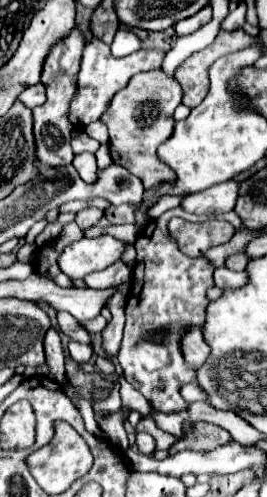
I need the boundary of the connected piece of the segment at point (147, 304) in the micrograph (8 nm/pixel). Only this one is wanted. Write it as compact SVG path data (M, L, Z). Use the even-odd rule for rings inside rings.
M173 208L161 214L157 220L151 220L139 234L135 242L137 262L133 268L133 280L131 280L133 286L125 310L127 320L125 320L125 330L123 330L121 350L119 350L119 360L127 382L135 390L139 390L155 410L161 412L187 408L187 402L181 398L179 388L181 384L195 382L195 376L181 356L177 344L177 336L181 336L181 330L177 328L177 324L183 322L183 324L203 326L205 308L209 304L205 292L207 288L213 286L213 268L207 264L207 260L189 258L181 254L177 244L173 244L173 240L169 238L167 222L173 216L183 216L187 220L203 220L201 216L193 216L193 214L189 216L181 208Z

